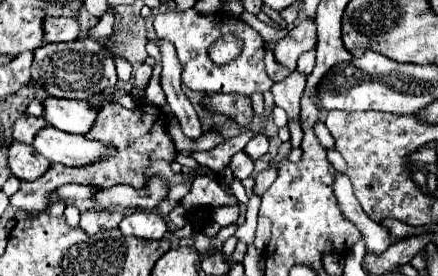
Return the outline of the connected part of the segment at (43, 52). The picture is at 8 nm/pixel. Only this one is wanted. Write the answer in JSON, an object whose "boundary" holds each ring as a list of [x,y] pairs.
{"boundary":[[[85,37],[69,43],[47,43],[35,49],[31,79],[53,97],[89,99],[95,93],[113,89],[117,83],[117,73],[113,65],[113,55],[107,51],[107,47],[101,47],[99,41]]]}

